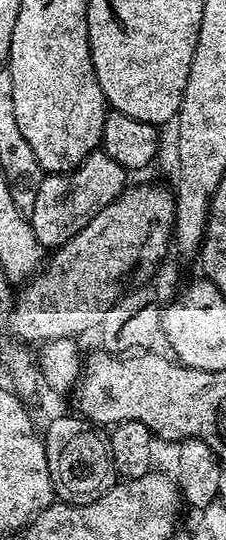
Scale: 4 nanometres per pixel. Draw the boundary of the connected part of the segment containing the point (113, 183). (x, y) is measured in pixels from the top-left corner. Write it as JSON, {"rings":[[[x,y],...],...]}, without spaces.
{"rings":[[[102,150],[91,152],[76,168],[72,168],[66,174],[44,175],[42,177],[44,180],[40,182],[39,189],[35,192],[35,201],[31,204],[31,210],[29,209],[33,234],[36,235],[38,242],[43,244],[47,250],[54,250],[59,245],[72,240],[83,225],[89,223],[102,208],[109,206],[123,193],[129,184],[127,176],[129,176],[128,169],[113,162],[113,158],[109,158],[109,154]]]}

